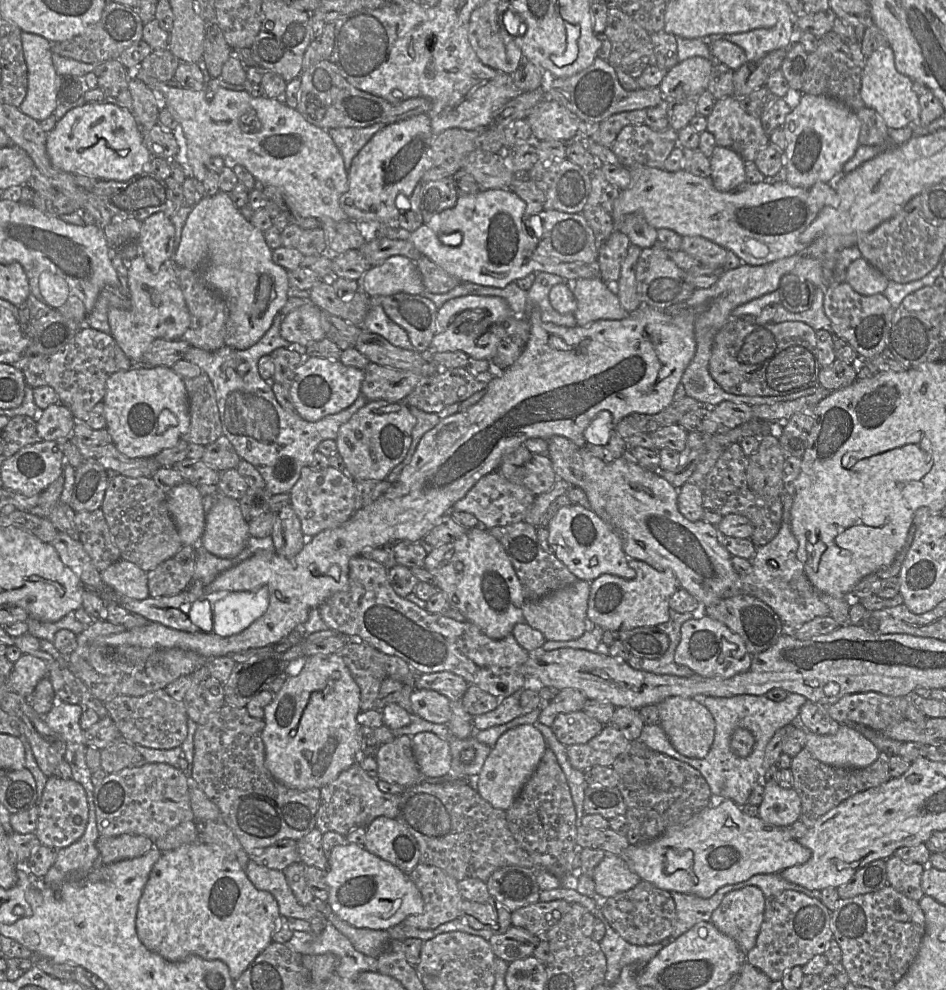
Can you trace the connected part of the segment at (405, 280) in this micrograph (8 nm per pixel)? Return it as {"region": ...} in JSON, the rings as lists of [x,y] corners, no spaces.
{"region":[[[402,255],[391,256],[382,264],[371,267],[358,279],[359,291],[372,298],[390,296],[397,293],[421,295],[425,291],[421,274],[415,262]]]}

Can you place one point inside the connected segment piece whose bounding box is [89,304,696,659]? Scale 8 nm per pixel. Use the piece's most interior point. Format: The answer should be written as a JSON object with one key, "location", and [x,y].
{"location":[564,376]}

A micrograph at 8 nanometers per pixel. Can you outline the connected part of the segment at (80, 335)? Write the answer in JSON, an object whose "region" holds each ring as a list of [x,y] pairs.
{"region":[[[81,326],[74,338],[57,352],[32,355],[12,365],[21,369],[30,387],[52,387],[59,403],[67,407],[74,418],[83,421],[89,417],[92,408],[103,401],[109,376],[132,368],[132,363],[111,335],[88,326]]]}

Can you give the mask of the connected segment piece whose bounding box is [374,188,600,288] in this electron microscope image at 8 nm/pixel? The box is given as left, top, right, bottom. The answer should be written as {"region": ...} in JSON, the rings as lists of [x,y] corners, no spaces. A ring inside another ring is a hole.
{"region":[[[509,188],[481,189],[476,194],[460,194],[454,207],[436,214],[418,229],[409,232],[399,226],[382,226],[375,236],[410,241],[422,255],[460,282],[504,288],[531,273],[548,272],[566,280],[600,277],[596,264],[563,262],[547,254],[540,239],[523,223],[526,203]],[[460,232],[461,243],[450,246],[441,242],[442,234]]]}

